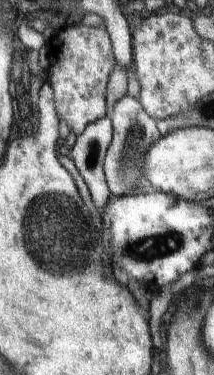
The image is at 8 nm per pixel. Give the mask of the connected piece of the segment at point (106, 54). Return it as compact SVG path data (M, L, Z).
M69 24L53 34L45 49L48 56L46 62L46 67L48 68L47 80L54 92L57 114L61 120L67 122L69 130L72 130L76 136L80 135L87 125L107 116L107 83L111 71L116 65L109 33L104 26L89 27L81 26L80 24Z

